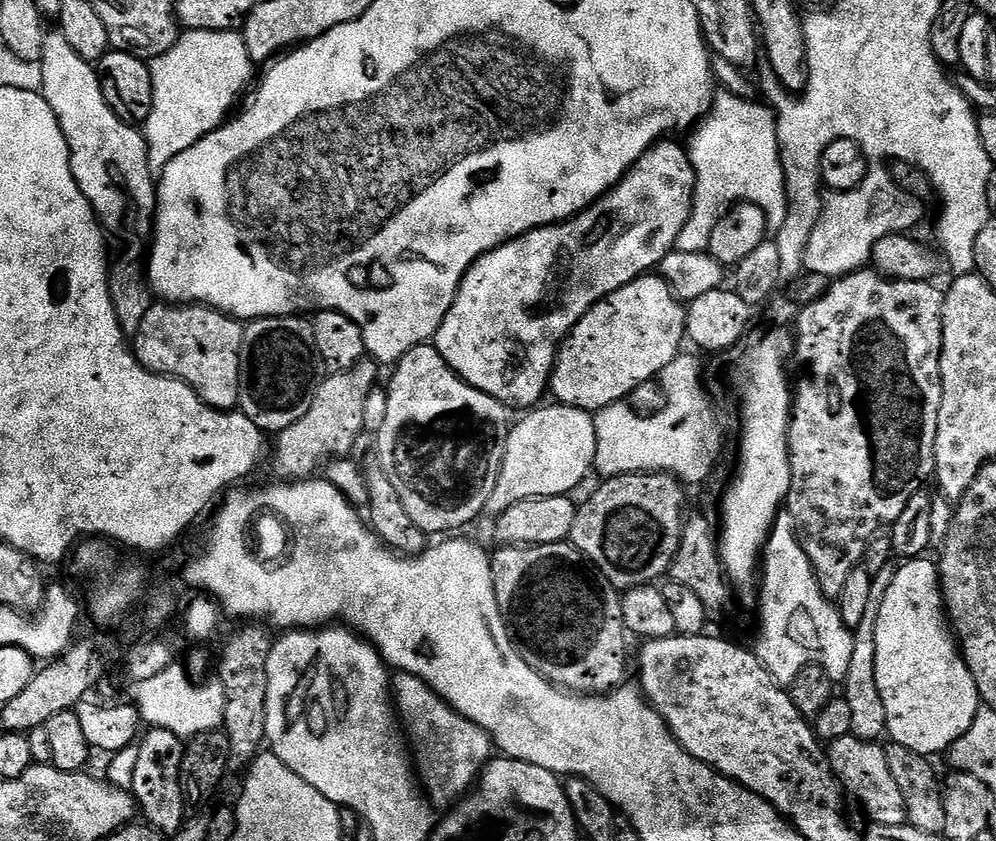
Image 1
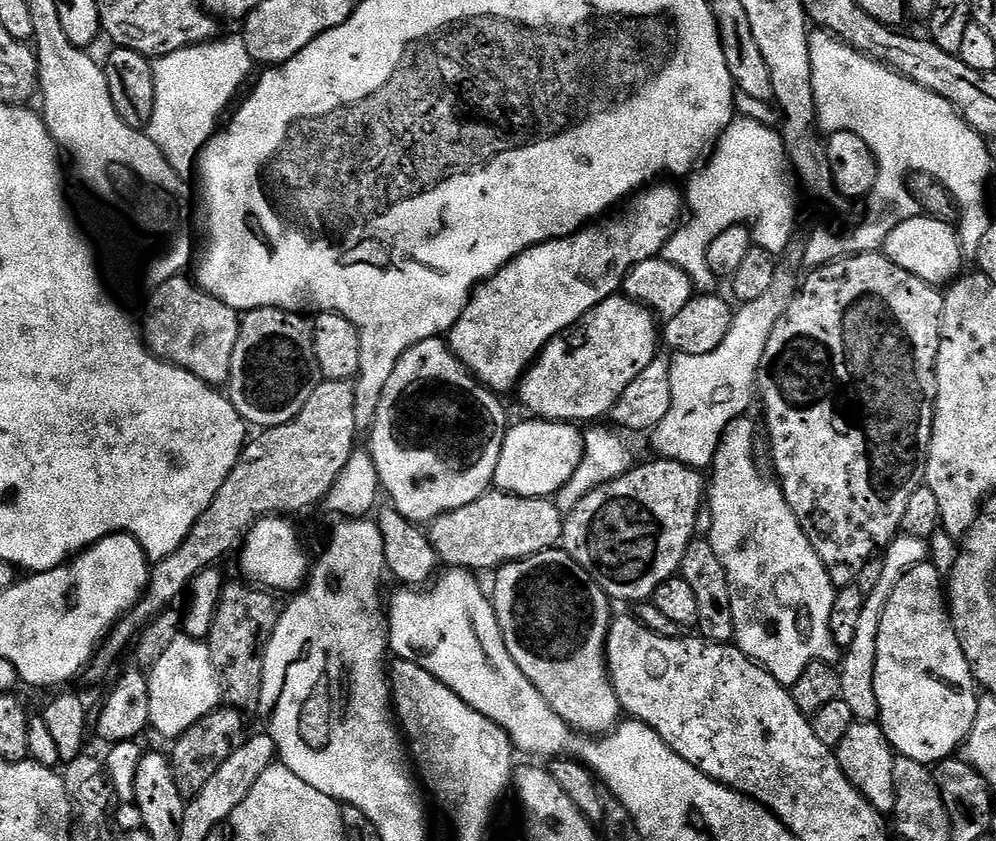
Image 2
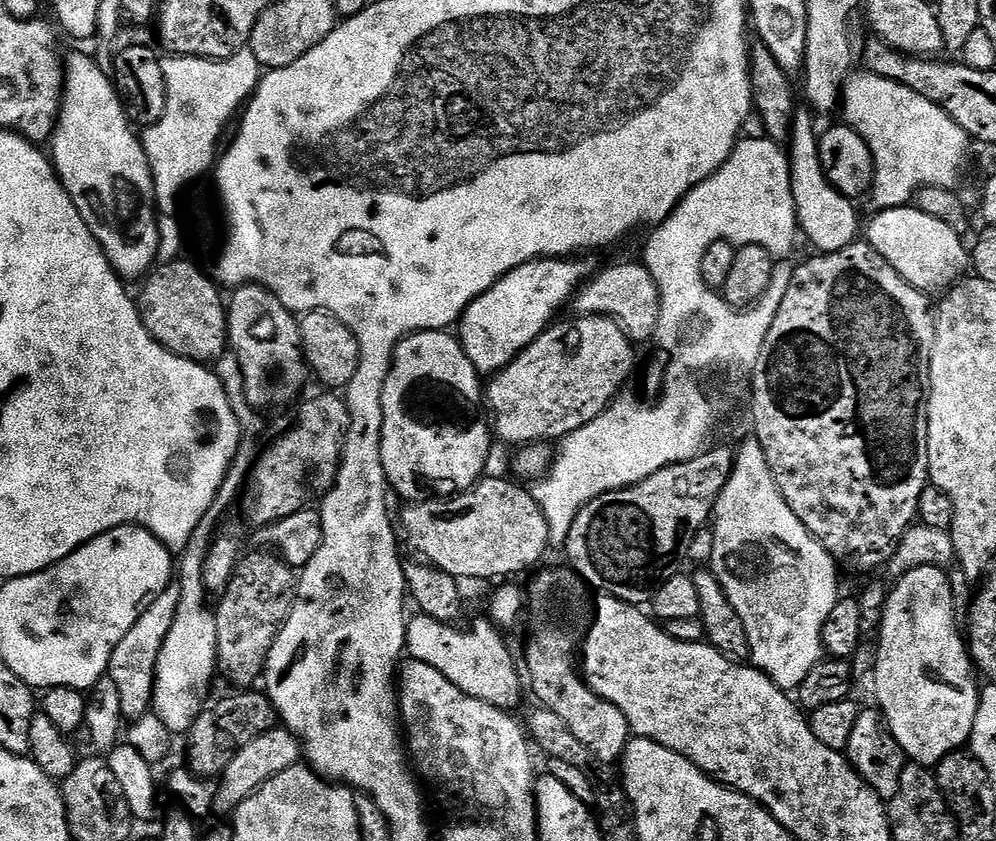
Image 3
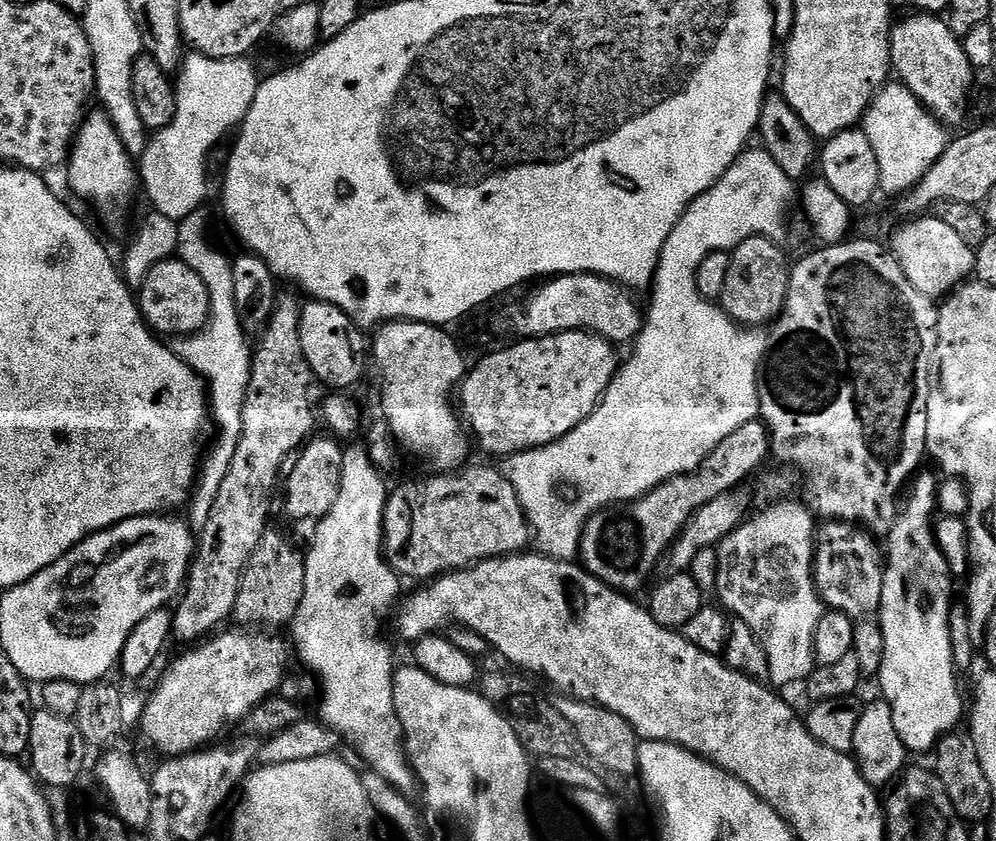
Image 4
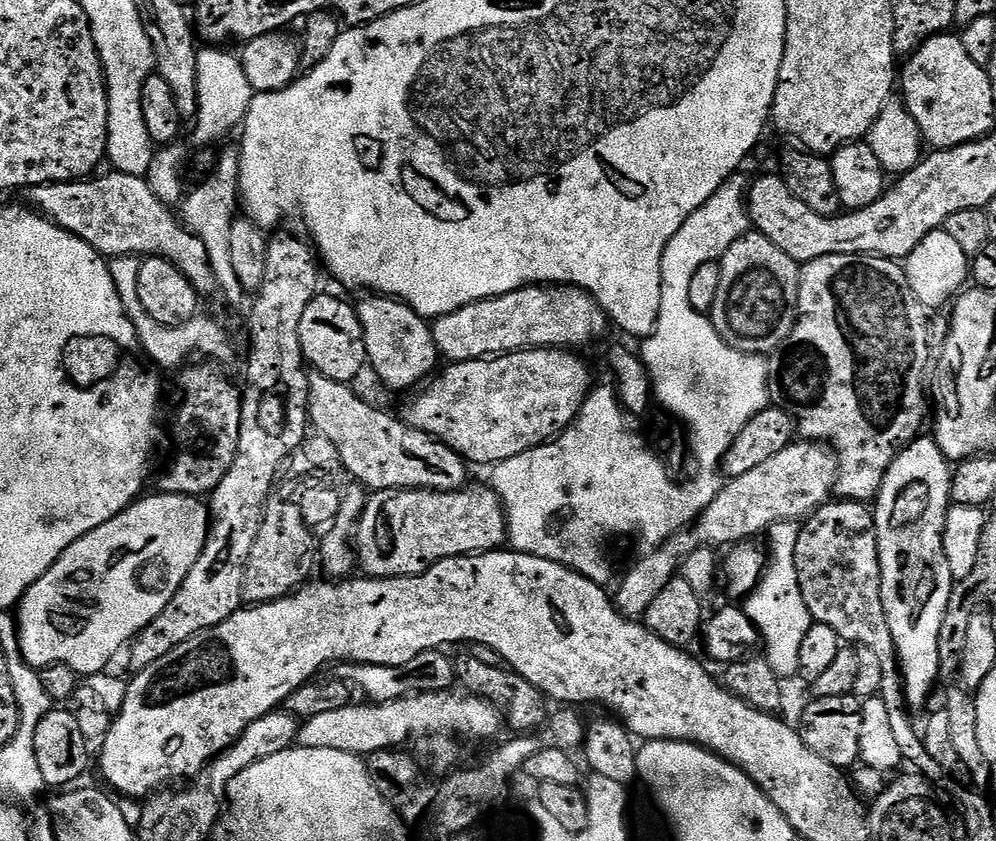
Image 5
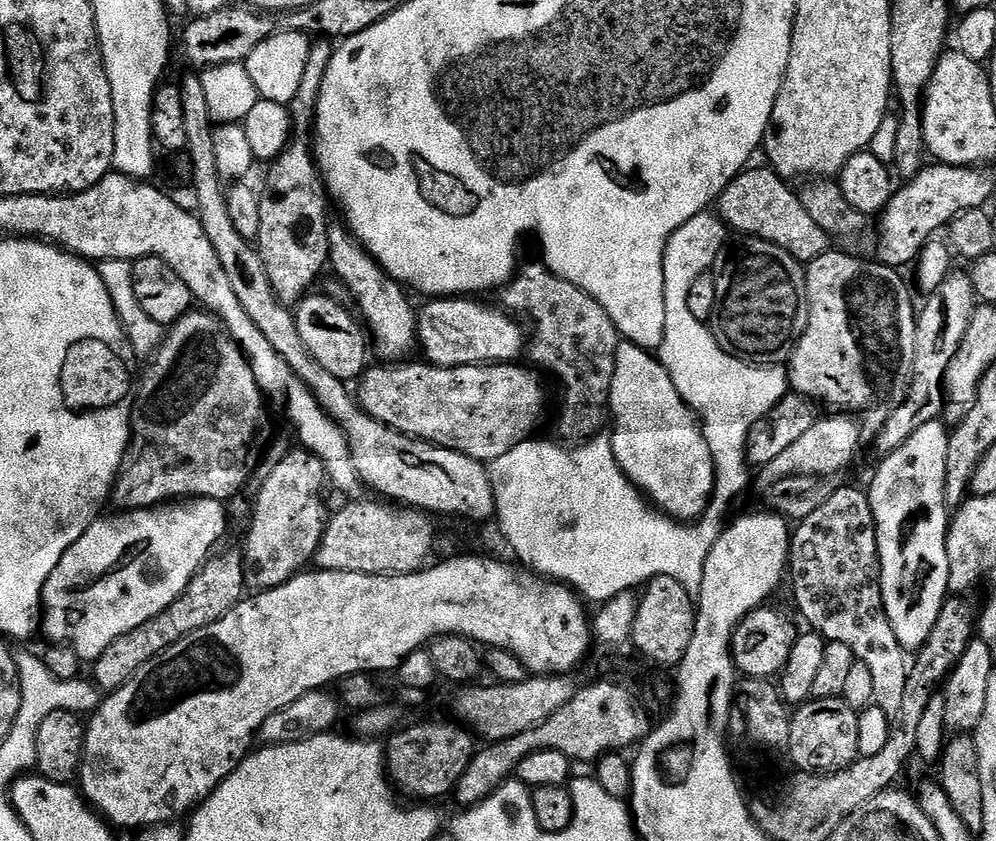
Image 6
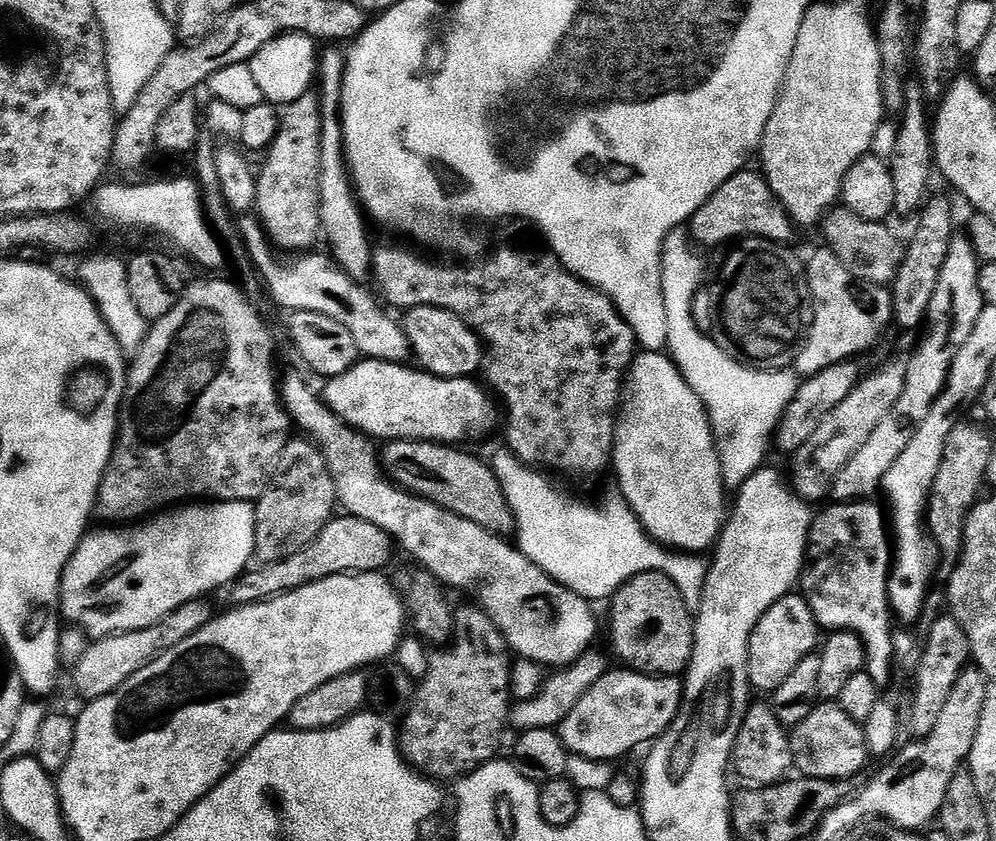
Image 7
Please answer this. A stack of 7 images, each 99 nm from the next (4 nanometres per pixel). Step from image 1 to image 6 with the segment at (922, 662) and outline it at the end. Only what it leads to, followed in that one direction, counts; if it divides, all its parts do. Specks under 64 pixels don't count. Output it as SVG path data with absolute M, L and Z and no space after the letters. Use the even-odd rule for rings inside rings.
M940 420L926 422L926 426L914 430L914 434L906 438L901 448L887 453L881 459L884 461L880 464L880 470L873 478L872 485L867 485L866 488L878 534L884 609L890 618L890 626L894 626L898 642L906 650L923 648L934 630L934 622L938 622L938 614L944 606L944 601L950 596L950 558L947 557L950 505L946 499L949 435L949 429Z

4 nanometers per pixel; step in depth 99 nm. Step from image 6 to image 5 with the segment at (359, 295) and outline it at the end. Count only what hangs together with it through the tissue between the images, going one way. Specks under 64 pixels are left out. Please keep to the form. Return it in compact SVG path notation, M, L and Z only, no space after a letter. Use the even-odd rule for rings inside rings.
M368 294L365 297L361 304L355 305L355 310L362 322L370 368L376 371L377 378L386 387L393 388L396 392L423 385L437 371L436 360L441 359L429 321L415 312L410 305L401 304L398 300L379 294Z

